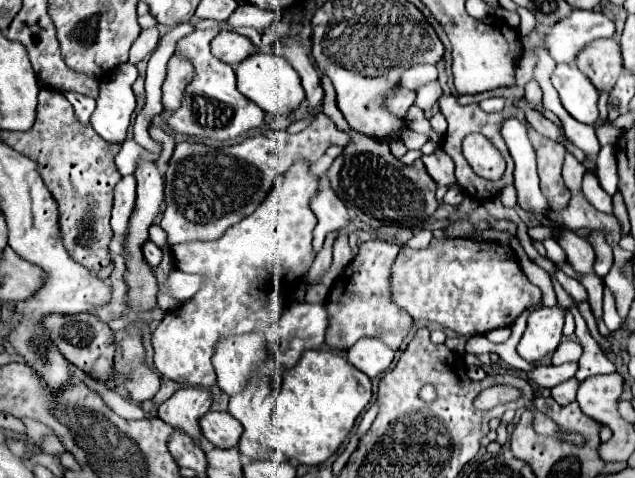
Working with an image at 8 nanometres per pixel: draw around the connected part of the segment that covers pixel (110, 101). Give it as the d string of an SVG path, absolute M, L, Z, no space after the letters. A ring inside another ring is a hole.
M124 63L100 83L96 109L92 113L92 127L110 143L122 143L126 139L130 115L136 107L132 91L132 83L136 81L136 77L138 69L132 63Z

